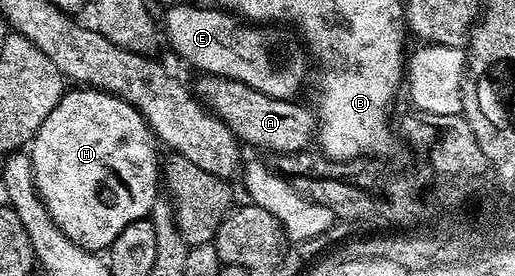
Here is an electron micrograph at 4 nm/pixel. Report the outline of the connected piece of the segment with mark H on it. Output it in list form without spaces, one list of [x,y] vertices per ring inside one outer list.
[[[74,87],[71,90],[71,93],[70,90],[63,92],[60,103],[54,108],[52,115],[48,115],[48,119],[44,119],[44,123],[40,123],[40,131],[28,146],[32,171],[34,172],[34,182],[38,188],[39,197],[46,204],[46,210],[50,213],[50,218],[60,227],[60,231],[64,231],[64,235],[68,235],[68,239],[72,239],[72,243],[91,251],[106,251],[109,250],[111,243],[116,239],[116,235],[120,235],[120,231],[124,231],[124,227],[128,227],[128,223],[136,223],[149,218],[151,207],[154,206],[155,201],[159,200],[160,153],[158,157],[157,151],[154,150],[156,138],[150,132],[150,128],[146,126],[145,119],[131,105],[124,103],[119,97],[112,96],[111,93],[102,93],[98,89]]]

